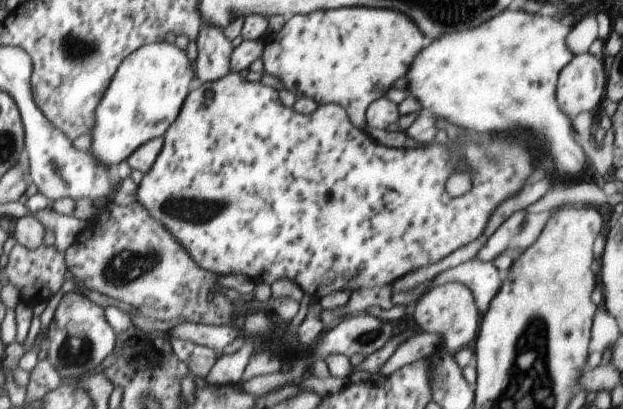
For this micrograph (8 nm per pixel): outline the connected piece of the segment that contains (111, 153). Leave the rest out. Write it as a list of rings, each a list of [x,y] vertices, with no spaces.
[[[162,40],[131,54],[123,61],[120,76],[116,76],[99,107],[99,119],[92,136],[93,152],[112,170],[120,160],[128,160],[138,148],[163,137],[171,129],[196,84],[195,60],[192,61],[176,44]]]

